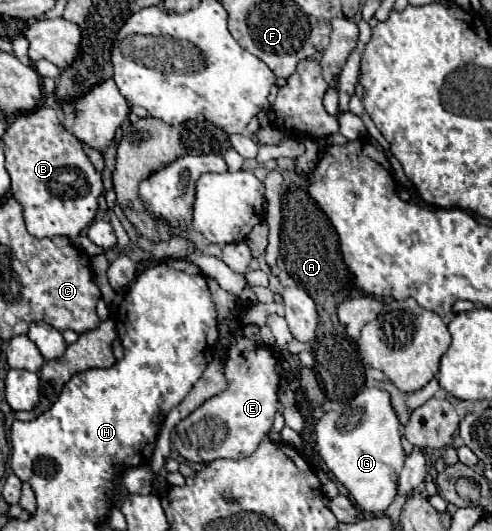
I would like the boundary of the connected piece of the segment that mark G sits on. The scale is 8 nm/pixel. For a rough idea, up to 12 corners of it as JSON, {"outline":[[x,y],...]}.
{"outline":[[365,389],[315,425],[321,459],[361,511],[397,495],[391,397]]}

